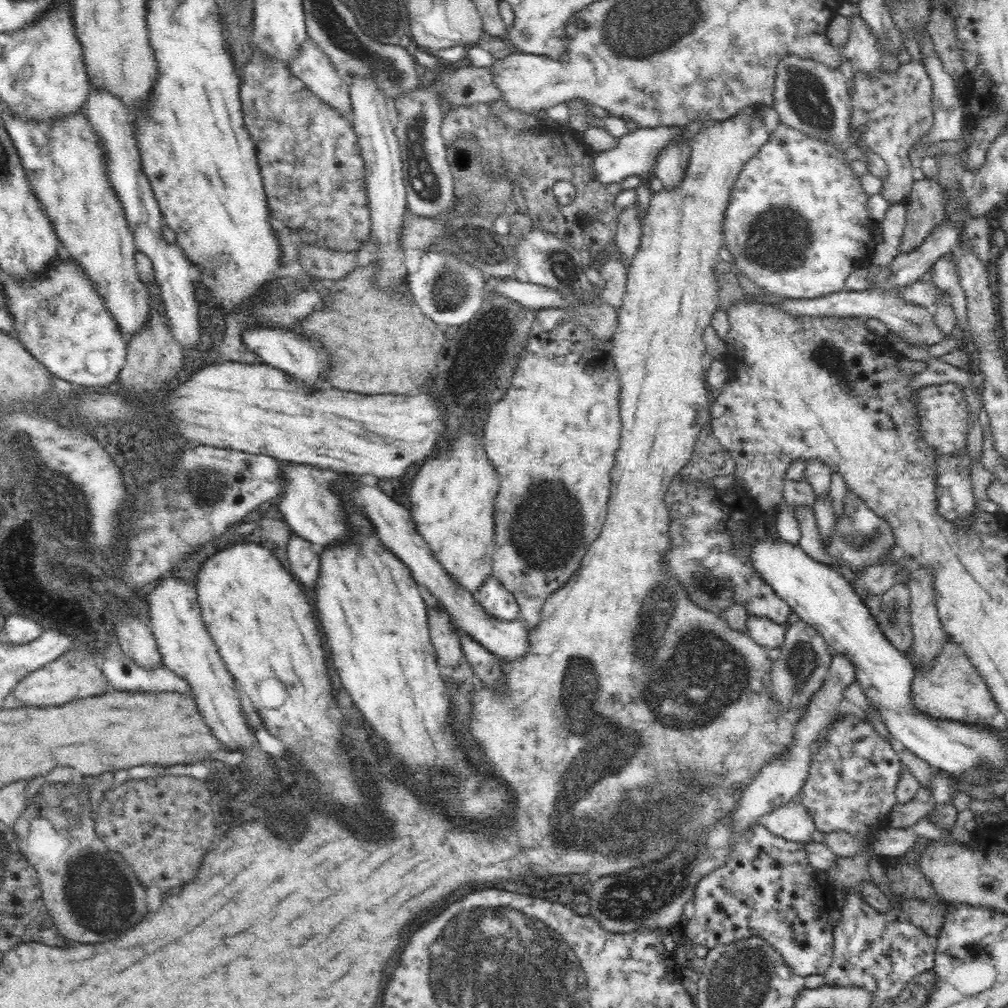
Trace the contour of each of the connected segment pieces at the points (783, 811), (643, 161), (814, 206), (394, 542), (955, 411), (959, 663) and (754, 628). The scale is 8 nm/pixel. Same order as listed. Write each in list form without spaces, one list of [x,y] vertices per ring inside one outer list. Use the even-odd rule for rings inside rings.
[[[798,799],[773,809],[766,825],[770,832],[786,840],[803,843],[810,842],[812,834],[817,830],[814,819],[809,816],[806,808]]]
[[[639,126],[636,131],[632,131],[630,134],[621,138],[621,141],[618,143],[619,147],[609,150],[607,153],[593,154],[591,158],[592,162],[590,162],[590,170],[586,172],[587,178],[596,179],[600,185],[606,186],[612,183],[618,183],[627,176],[644,174],[644,172],[650,171],[653,168],[652,160],[654,160],[654,154],[664,144],[668,144],[668,140],[685,136],[684,131],[684,128],[671,128],[667,126]]]
[[[781,122],[776,130],[769,134],[760,150],[742,166],[742,170],[738,173],[725,218],[725,247],[733,255],[736,266],[752,283],[768,294],[778,295],[780,299],[816,299],[846,291],[846,282],[852,270],[871,262],[871,253],[866,250],[866,244],[874,242],[872,232],[876,230],[876,222],[868,213],[868,200],[870,194],[865,189],[862,177],[856,174],[851,162],[846,160],[846,145],[842,147],[840,144],[834,144],[832,140],[825,140],[825,137],[812,136],[809,132]]]
[[[368,480],[362,483],[361,491],[357,492],[357,500],[365,505],[365,511],[376,524],[378,534],[382,540],[394,550],[394,554],[400,557],[409,567],[415,581],[437,598],[437,602],[445,608],[451,616],[454,626],[464,635],[476,641],[478,645],[498,656],[499,659],[519,656],[523,653],[523,644],[526,641],[526,632],[522,623],[516,619],[509,621],[494,617],[486,607],[475,597],[474,592],[462,586],[434,555],[434,550],[428,546],[428,542],[418,534],[416,524],[410,508],[404,508],[402,504],[396,504],[392,498],[388,498],[382,490],[368,484]]]
[[[953,380],[942,384],[928,384],[911,395],[911,418],[918,427],[922,446],[936,454],[954,454],[966,447],[970,434],[970,410],[963,388]]]
[[[945,632],[938,652],[930,657],[918,657],[916,645],[912,644],[906,651],[900,652],[910,659],[914,676],[910,680],[910,706],[924,715],[936,718],[977,721],[978,724],[991,724],[991,719],[997,712],[997,706],[991,696],[988,685],[969,659],[969,653]]]
[[[748,612],[743,619],[743,628],[752,639],[757,640],[768,650],[778,647],[784,642],[786,628],[766,617]]]

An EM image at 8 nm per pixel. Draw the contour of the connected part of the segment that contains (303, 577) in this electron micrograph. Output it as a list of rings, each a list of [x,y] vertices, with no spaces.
[[[294,532],[288,537],[286,553],[290,564],[292,564],[292,572],[306,586],[314,586],[315,577],[318,576],[320,550],[322,548],[317,547],[315,543]]]

